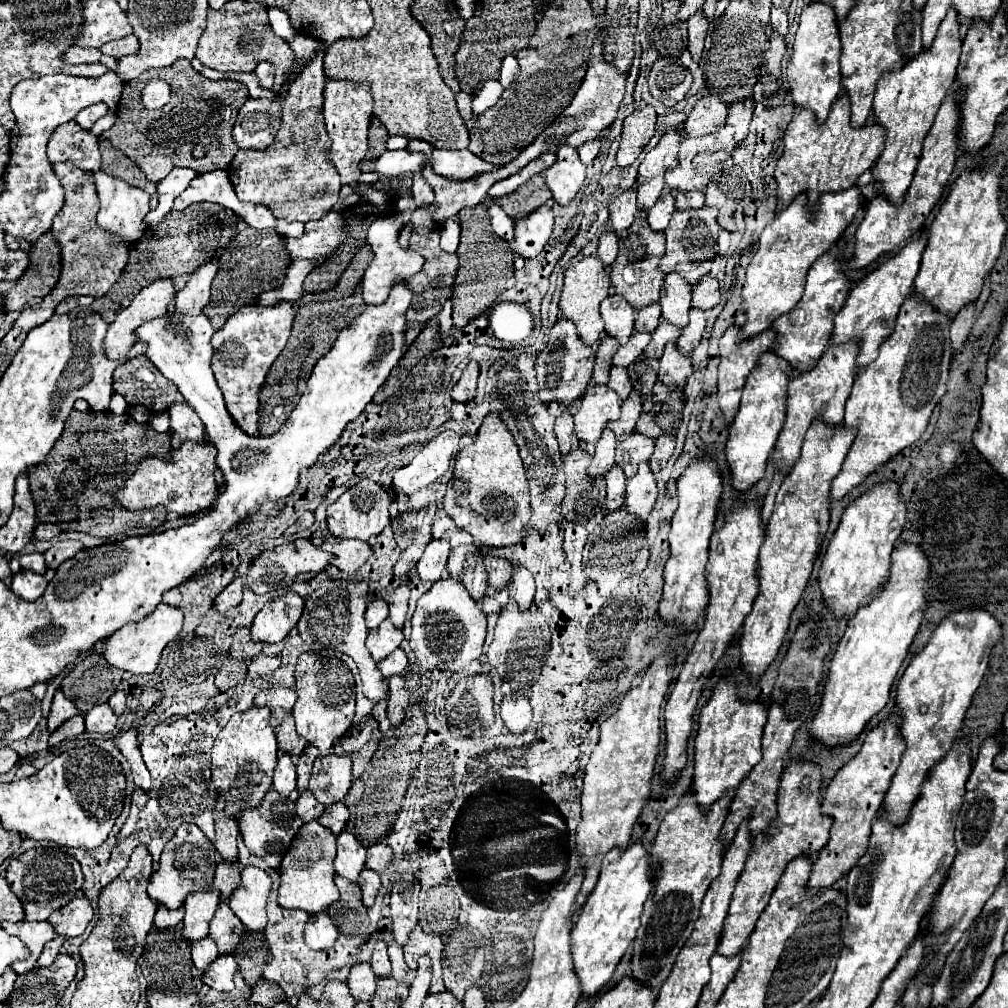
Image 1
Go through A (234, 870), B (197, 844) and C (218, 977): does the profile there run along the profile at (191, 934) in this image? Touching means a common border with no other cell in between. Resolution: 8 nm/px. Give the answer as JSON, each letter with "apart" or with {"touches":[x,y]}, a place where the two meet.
{"A":{"touches":[217,890]},"B":{"touches":[194,890]},"C":"apart"}

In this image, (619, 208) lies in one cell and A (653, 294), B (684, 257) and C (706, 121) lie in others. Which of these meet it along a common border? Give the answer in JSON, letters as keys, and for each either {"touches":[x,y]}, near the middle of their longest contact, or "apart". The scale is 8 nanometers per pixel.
{"A":{"touches":[627,228]},"B":"apart","C":"apart"}

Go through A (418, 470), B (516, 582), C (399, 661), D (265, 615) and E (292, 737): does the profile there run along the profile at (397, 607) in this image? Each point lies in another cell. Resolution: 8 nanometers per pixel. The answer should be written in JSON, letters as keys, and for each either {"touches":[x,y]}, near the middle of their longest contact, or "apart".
{"A":"apart","B":"apart","C":"apart","D":"apart","E":"apart"}

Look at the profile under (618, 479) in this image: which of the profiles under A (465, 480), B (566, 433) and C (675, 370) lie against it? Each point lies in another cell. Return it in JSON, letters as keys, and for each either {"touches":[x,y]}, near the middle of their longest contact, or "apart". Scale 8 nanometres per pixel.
{"A":"apart","B":"apart","C":"apart"}

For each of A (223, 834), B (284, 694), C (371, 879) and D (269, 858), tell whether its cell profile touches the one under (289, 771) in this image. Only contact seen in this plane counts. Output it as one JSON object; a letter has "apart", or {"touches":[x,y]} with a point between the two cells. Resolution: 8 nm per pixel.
{"A":"apart","B":"apart","C":"apart","D":{"touches":[279,792]}}

